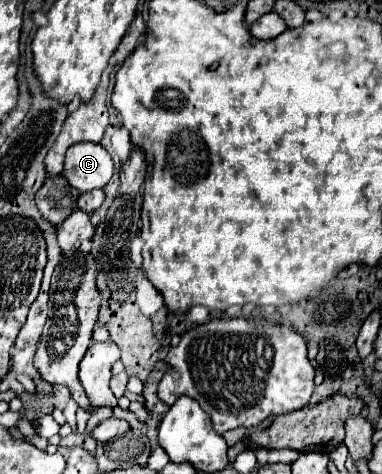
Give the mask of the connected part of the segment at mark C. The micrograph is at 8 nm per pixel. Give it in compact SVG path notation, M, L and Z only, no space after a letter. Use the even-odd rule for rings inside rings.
M73 144L65 156L63 176L81 194L105 188L113 176L113 160L101 144Z

